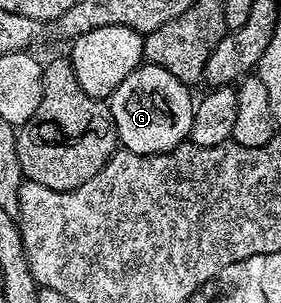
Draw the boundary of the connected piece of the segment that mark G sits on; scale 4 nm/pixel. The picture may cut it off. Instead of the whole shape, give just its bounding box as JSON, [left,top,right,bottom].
[107,63,195,155]

